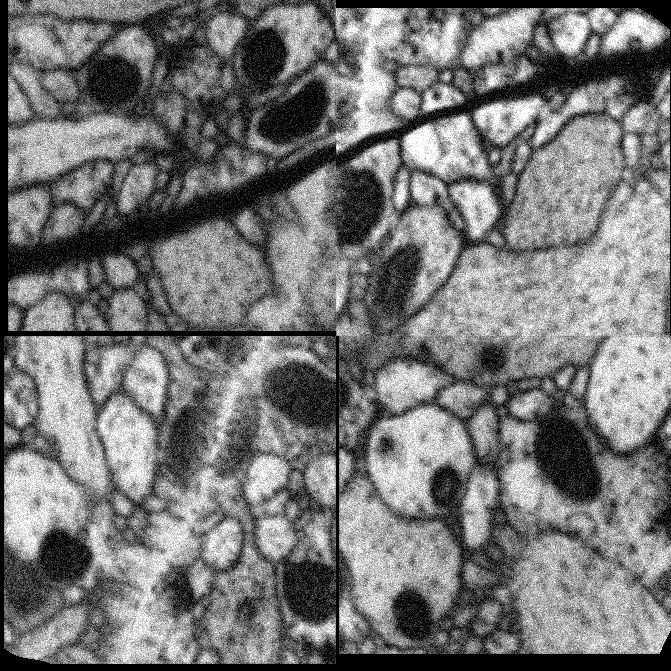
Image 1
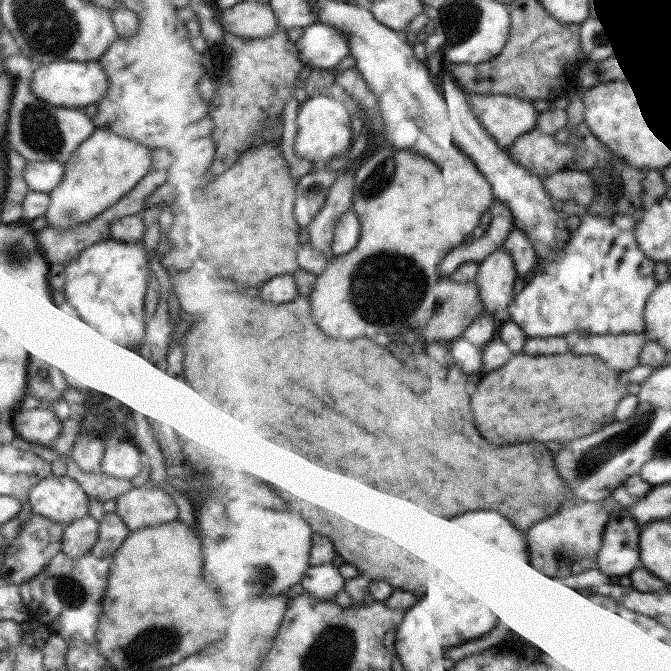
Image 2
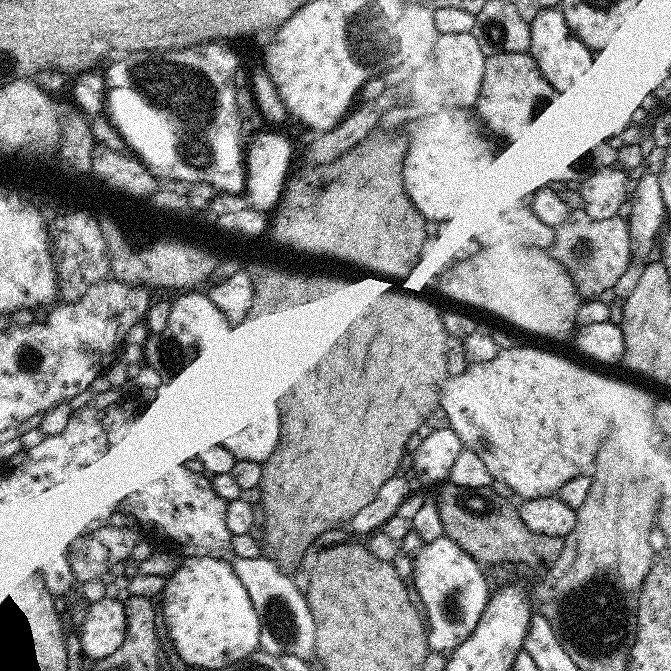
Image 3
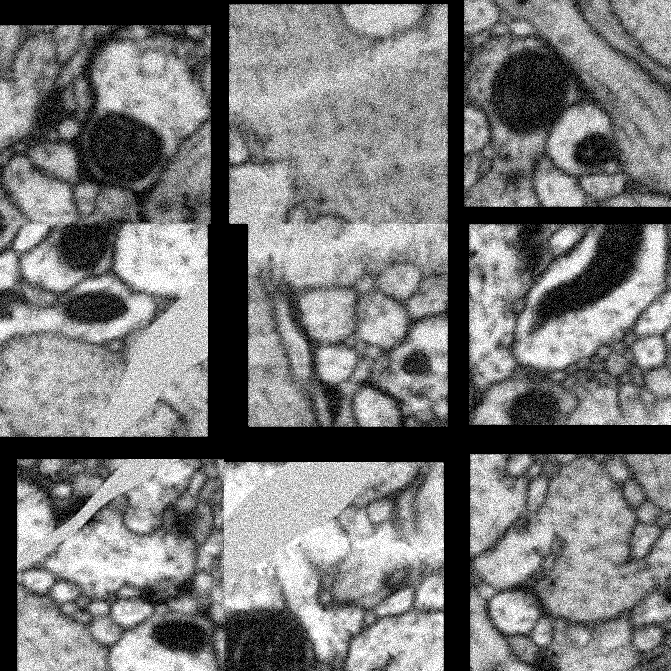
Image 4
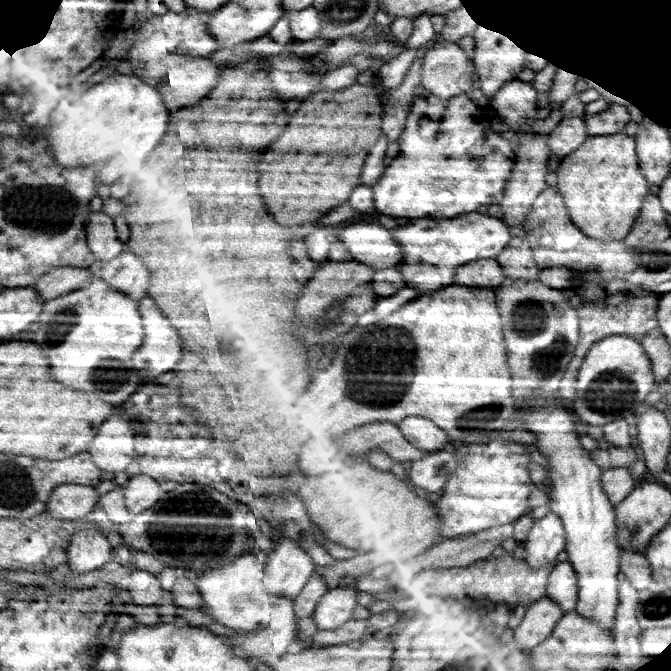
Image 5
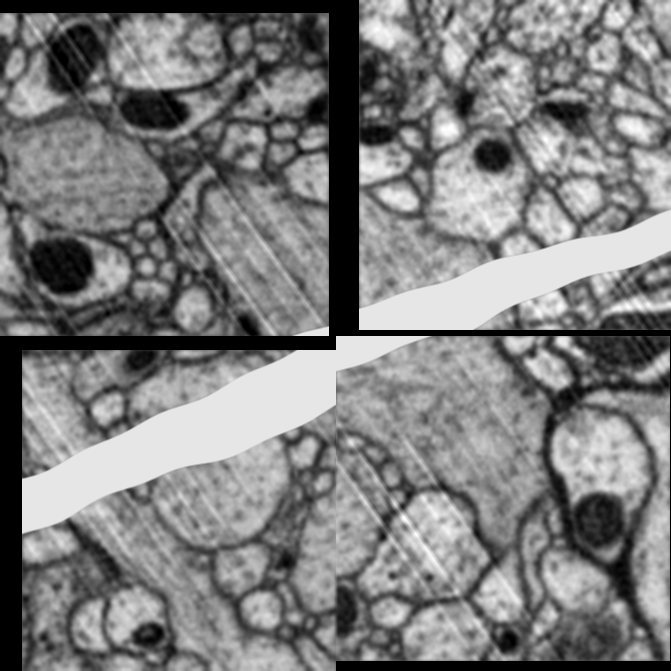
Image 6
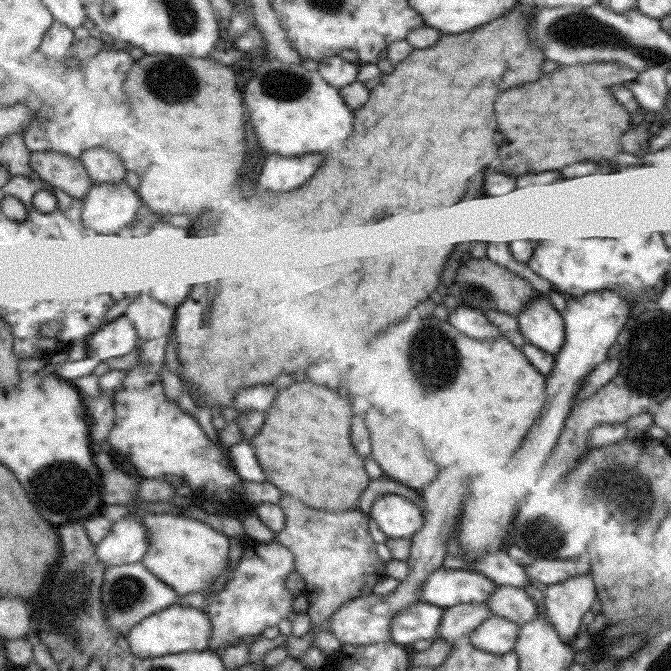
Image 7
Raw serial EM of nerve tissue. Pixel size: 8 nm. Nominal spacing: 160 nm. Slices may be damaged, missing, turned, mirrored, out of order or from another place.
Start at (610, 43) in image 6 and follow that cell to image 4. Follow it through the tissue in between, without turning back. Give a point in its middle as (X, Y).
(650, 351)

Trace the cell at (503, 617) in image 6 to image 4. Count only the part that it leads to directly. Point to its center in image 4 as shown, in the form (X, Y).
(46, 201)

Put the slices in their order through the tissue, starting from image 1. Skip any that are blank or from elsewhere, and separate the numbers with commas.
1, 5, 2, 7, 4, 3, 6

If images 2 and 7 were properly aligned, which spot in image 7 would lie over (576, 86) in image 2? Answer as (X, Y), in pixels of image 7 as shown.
(655, 447)

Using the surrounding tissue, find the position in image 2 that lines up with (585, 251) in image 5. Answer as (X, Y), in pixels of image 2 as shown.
(576, 110)

